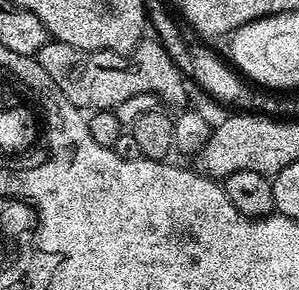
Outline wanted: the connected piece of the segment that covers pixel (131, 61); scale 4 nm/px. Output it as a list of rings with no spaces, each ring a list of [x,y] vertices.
[[[50,39],[34,56],[42,71],[50,75],[58,91],[62,91],[62,95],[82,111],[113,110],[118,103],[142,92],[152,93],[165,106],[184,107],[189,104],[188,89],[184,86],[185,75],[171,61],[170,55],[156,39],[141,41],[130,53],[114,51],[85,53],[83,49],[75,49],[61,41]]]

